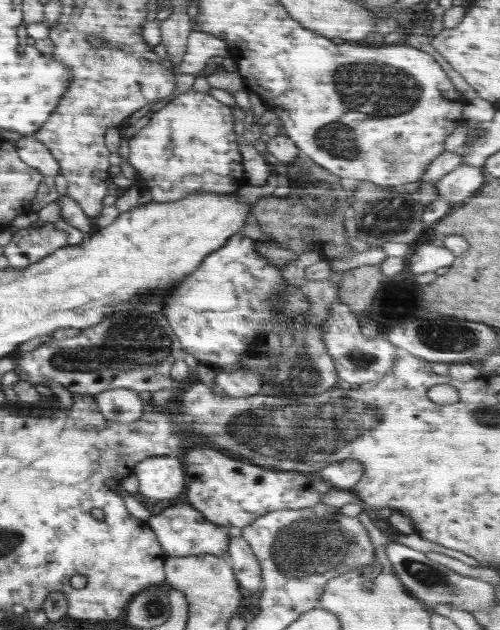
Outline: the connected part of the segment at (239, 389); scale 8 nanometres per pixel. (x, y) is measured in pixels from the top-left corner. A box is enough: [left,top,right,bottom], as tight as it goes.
[215,369,260,397]

